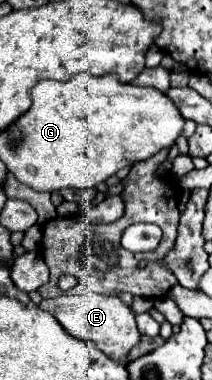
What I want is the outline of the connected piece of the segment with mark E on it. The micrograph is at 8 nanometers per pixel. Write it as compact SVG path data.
M62 294L54 300L42 300L40 308L48 310L70 336L94 344L108 358L112 358L116 362L126 362L128 352L140 342L136 314L118 296L104 296L104 294L68 296L68 294Z

